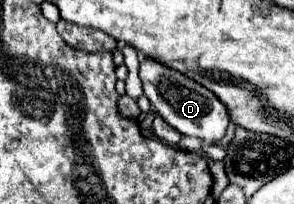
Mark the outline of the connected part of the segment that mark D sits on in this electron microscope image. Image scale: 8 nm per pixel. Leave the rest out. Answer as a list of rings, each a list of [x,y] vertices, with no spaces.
[[[144,57],[140,61],[140,79],[142,79],[142,87],[144,87],[144,95],[150,99],[154,111],[170,125],[174,127],[180,135],[192,135],[198,137],[206,143],[218,143],[228,125],[230,125],[230,117],[228,117],[228,109],[226,105],[212,93],[208,91],[204,85],[196,83],[194,79],[166,67],[164,63]]]

